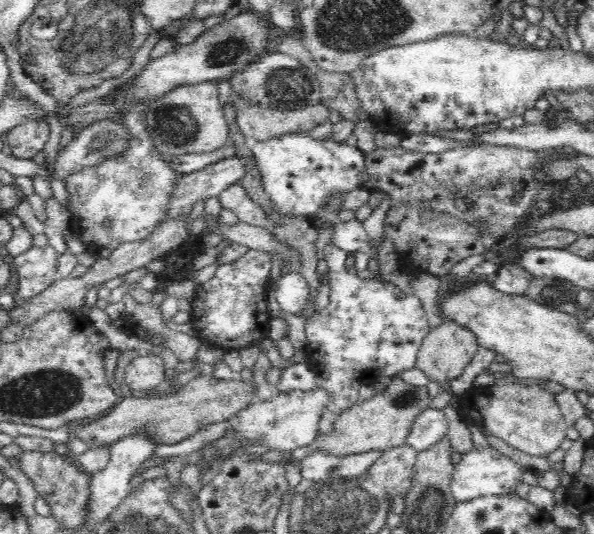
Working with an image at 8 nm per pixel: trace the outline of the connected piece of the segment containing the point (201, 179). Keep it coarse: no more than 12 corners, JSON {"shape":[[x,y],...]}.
{"shape":[[226,157],[182,175],[168,217],[185,218],[199,199],[241,184],[256,158]]}

